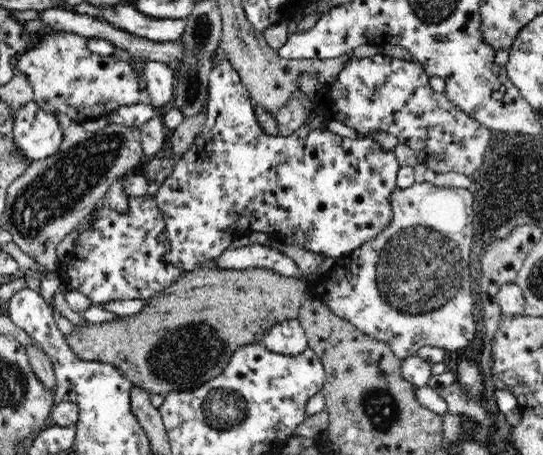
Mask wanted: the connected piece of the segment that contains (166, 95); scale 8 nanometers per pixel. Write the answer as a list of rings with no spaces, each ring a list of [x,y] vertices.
[[[142,59],[148,90],[149,105],[160,112],[175,98],[175,72],[173,65]]]

